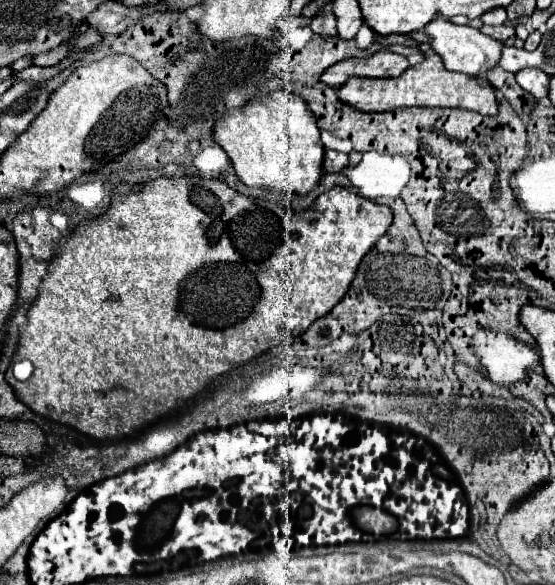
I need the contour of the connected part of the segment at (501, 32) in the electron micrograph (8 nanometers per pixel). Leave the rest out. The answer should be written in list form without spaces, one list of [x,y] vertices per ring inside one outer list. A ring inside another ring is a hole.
[[[503,24],[503,26],[483,26],[481,32],[491,36],[491,38],[495,38],[495,40],[501,40],[501,42],[505,42],[505,40],[515,36],[515,28],[509,26],[509,24]]]

